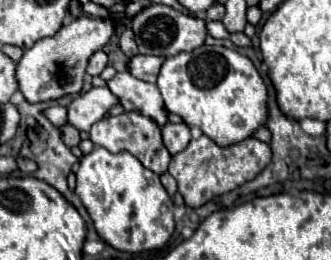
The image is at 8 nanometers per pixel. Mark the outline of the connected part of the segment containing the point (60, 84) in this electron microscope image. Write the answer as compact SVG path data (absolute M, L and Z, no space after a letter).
M79 16L63 24L55 36L35 42L35 46L25 50L23 58L17 62L17 82L23 96L35 104L35 102L57 100L67 94L79 94L83 88L89 54L101 50L115 34L117 26L119 22L115 18Z

